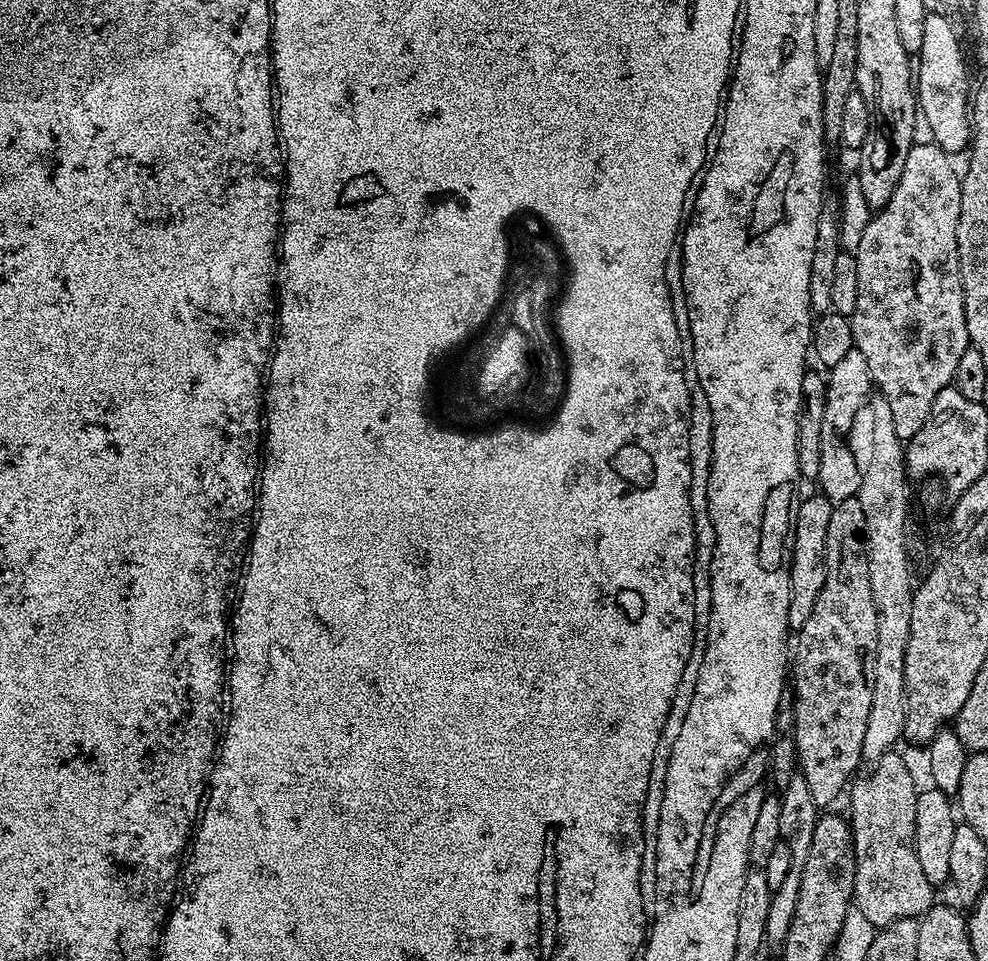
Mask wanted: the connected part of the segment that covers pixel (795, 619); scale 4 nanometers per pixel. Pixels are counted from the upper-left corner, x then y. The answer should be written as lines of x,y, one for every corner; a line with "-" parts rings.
823,494
808,496
794,508
794,523
790,547
792,550
792,569
790,570
790,610
789,629
799,630
806,626
806,618
814,611
814,602
826,582
826,529
830,526
833,501

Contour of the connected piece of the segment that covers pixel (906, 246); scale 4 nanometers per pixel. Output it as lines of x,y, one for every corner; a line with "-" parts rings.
913,143
910,154
906,154
906,166
902,170
902,178
898,178
898,186
894,186
894,194
890,194
890,202
879,209
871,217
866,230
863,231
862,242
859,243
856,252
856,269
858,270
858,306
854,306
852,322
852,343
866,358
870,366
872,383
878,389
879,395
890,402
890,415
894,418
894,431
902,442
910,441
918,430
926,422
926,418
932,412
934,398
942,389
949,387
956,379
958,362
962,354
969,348
968,331
966,330
966,314
964,313
964,291
962,290
962,274
960,273
960,259
958,258
958,218
960,217
960,203
962,202
962,190
960,189
961,173
956,172
952,165
953,157
941,150
936,144
918,145

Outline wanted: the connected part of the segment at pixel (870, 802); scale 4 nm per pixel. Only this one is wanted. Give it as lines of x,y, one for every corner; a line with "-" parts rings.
893,750
882,754
868,773
857,775
847,793
852,807
852,845
856,855
854,906
877,930
907,916
919,918
934,903
934,885
922,874
914,854
914,826
918,810
918,787
908,764

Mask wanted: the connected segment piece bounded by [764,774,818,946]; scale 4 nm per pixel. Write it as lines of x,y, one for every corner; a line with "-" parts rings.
793,774
783,785
779,793
782,810
778,817
778,830
783,844
790,846
790,870
786,873
786,879
782,886
774,889
770,898
770,910
766,913
765,941
769,945
783,945
786,934
790,930
790,922
794,920
794,910
798,906
798,886
802,882
802,870
806,866
806,857
810,855
810,841
814,839
814,826
818,815
818,805
810,794
810,788
806,786
803,776

